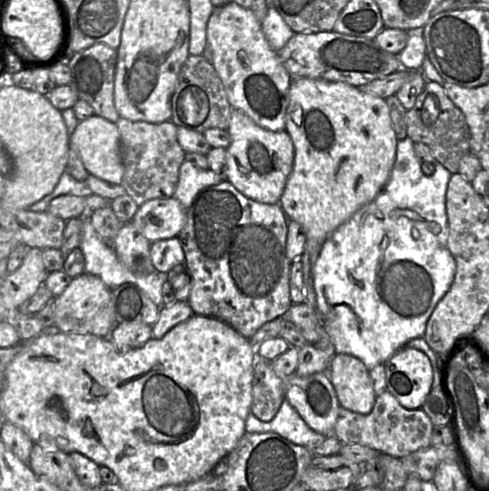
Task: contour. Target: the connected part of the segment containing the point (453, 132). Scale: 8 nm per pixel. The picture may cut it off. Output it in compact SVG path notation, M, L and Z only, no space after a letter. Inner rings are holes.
M426 82L413 108L405 115L407 137L414 143L427 145L434 158L452 175L458 173L461 158L470 152L470 130L464 114L446 95L443 87L436 82Z

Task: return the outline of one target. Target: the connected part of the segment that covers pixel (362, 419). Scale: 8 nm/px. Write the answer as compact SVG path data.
M387 390L376 397L369 414L359 414L340 406L333 428L335 436L343 444L365 445L397 458L430 446L432 431L433 424L421 408L409 410L402 407Z

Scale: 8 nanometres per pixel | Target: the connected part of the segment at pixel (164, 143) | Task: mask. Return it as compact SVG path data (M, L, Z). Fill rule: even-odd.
M119 118L120 153L124 167L121 185L138 206L152 199L173 197L186 152L177 140L177 126L169 121L153 124Z

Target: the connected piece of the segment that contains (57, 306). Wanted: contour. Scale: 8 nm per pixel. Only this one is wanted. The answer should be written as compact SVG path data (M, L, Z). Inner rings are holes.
M83 273L72 279L65 290L52 300L55 329L64 333L107 335L114 323L112 290L97 276Z

